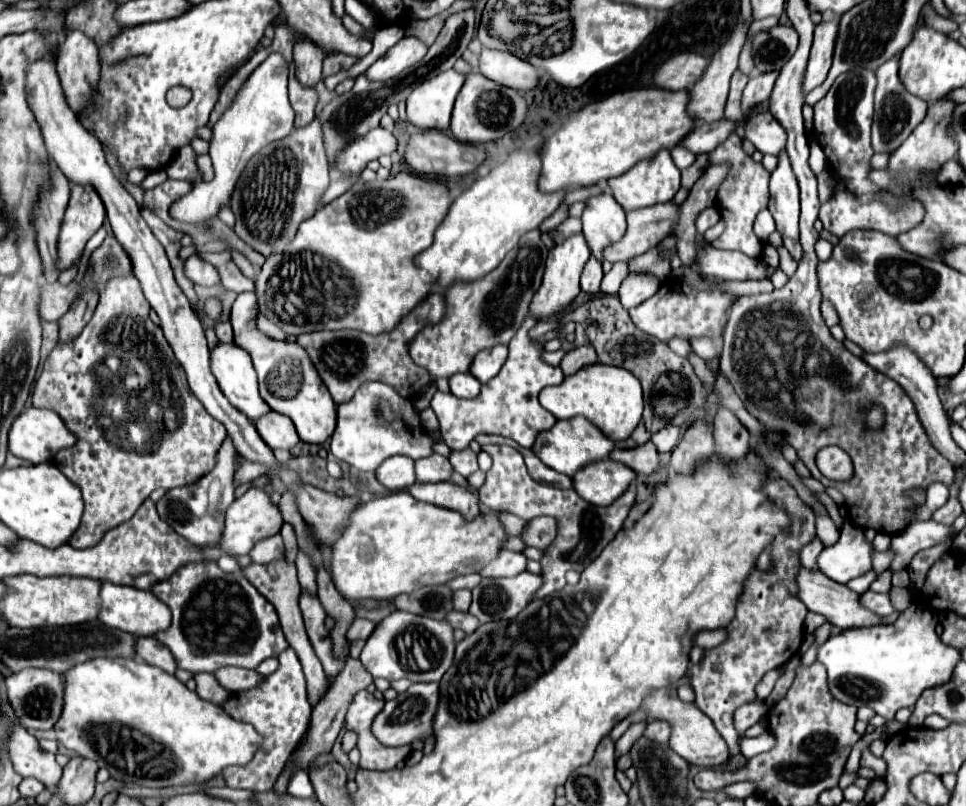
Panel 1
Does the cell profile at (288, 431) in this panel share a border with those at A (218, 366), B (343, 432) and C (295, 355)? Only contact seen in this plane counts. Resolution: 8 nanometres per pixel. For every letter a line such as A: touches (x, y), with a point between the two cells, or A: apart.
A: touches (262, 415)
B: apart
C: touches (290, 420)

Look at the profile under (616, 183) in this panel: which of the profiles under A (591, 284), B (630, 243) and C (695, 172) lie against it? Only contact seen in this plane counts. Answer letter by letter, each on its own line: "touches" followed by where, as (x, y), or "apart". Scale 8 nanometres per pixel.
A: apart
B: touches (650, 205)
C: touches (680, 177)

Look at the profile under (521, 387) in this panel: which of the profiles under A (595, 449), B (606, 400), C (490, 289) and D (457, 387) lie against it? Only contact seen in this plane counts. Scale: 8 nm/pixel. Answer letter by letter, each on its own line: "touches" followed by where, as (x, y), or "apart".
A: touches (543, 430)
B: touches (542, 405)
C: touches (517, 330)
D: touches (466, 398)

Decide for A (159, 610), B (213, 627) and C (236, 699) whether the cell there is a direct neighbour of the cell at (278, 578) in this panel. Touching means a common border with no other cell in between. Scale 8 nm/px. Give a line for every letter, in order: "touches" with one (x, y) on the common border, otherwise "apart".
A: apart
B: touches (268, 602)
C: touches (303, 673)

